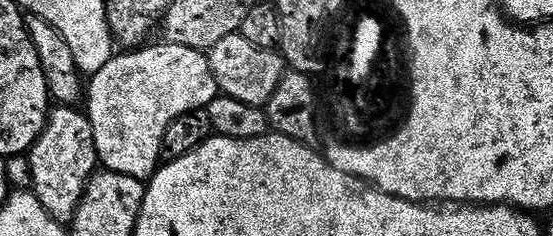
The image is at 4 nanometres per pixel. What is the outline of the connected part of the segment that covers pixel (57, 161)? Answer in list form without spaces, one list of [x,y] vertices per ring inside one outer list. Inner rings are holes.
[[[54,106],[47,116],[44,131],[27,155],[27,171],[30,176],[33,174],[32,190],[54,217],[72,216],[85,194],[85,184],[99,163],[89,120],[79,111],[76,106]]]

